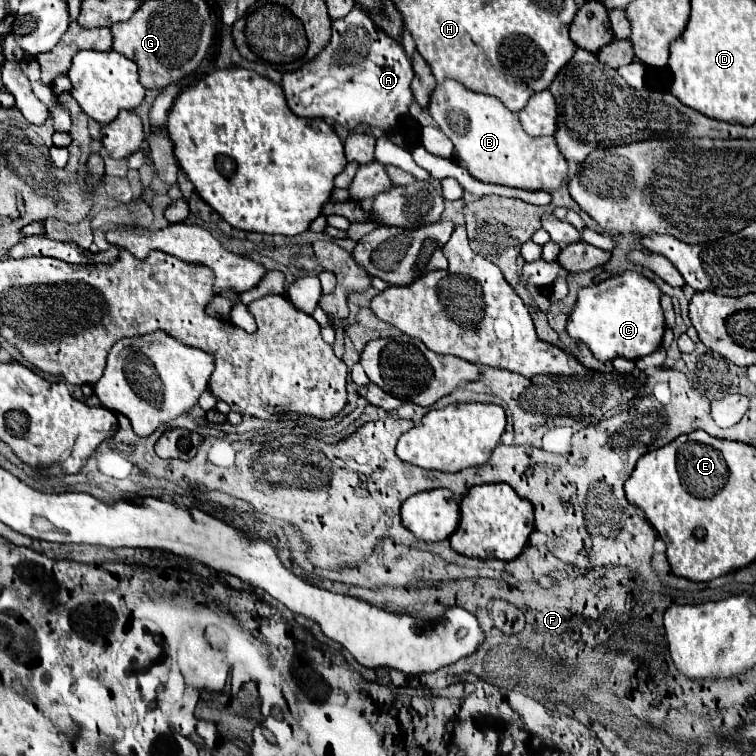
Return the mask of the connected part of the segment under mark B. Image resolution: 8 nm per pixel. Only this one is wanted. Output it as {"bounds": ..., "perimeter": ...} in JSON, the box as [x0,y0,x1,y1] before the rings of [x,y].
{"bounds":[428,79,568,191],"perimeter":[[[446,79],[442,83],[436,83],[430,103],[428,103],[428,113],[432,119],[438,123],[440,131],[454,143],[454,157],[462,167],[468,169],[468,173],[484,183],[496,183],[496,185],[508,185],[508,187],[520,187],[526,191],[536,191],[536,189],[558,189],[562,183],[568,181],[568,163],[558,151],[556,139],[554,137],[530,137],[520,121],[518,115],[506,109],[498,99],[476,93],[472,89],[466,89],[462,83],[454,79]]]}

